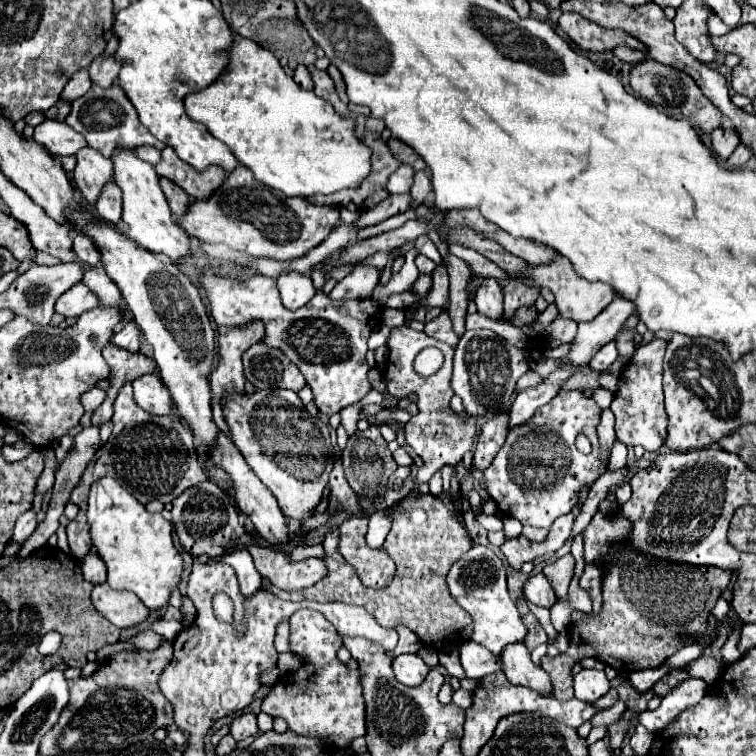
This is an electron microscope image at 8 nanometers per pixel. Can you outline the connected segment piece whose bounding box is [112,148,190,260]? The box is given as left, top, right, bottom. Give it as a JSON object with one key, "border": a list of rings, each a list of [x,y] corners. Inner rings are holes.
{"border":[[[116,148],[112,154],[114,178],[112,182],[122,190],[124,206],[122,206],[122,222],[128,226],[128,238],[138,242],[150,252],[162,252],[170,260],[186,256],[190,252],[188,234],[176,224],[166,204],[166,198],[158,184],[158,174],[150,162],[138,158],[136,148]]]}

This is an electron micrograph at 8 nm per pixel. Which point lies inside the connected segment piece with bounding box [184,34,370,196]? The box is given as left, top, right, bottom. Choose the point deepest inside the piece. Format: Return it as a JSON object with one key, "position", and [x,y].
{"position":[293,141]}

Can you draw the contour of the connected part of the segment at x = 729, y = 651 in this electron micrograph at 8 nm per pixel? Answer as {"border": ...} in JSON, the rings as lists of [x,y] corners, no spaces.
{"border":[[[736,630],[736,632],[732,632],[732,634],[728,636],[728,640],[726,640],[724,648],[722,648],[722,660],[726,660],[726,662],[736,662],[736,660],[742,658],[742,654],[736,650],[738,638],[740,638],[740,630]]]}

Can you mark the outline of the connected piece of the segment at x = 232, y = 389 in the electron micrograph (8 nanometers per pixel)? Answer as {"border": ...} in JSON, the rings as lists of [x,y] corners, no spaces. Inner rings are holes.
{"border":[[[252,320],[250,324],[244,324],[244,326],[220,326],[218,328],[218,366],[214,368],[210,375],[210,389],[211,389],[211,407],[213,414],[213,421],[218,428],[222,428],[226,434],[228,434],[228,426],[224,422],[224,414],[222,414],[222,396],[224,394],[232,393],[244,393],[246,378],[244,376],[244,370],[242,370],[242,354],[246,352],[246,348],[250,344],[256,344],[260,342],[262,338],[266,336],[264,332],[264,324],[260,320]]]}

